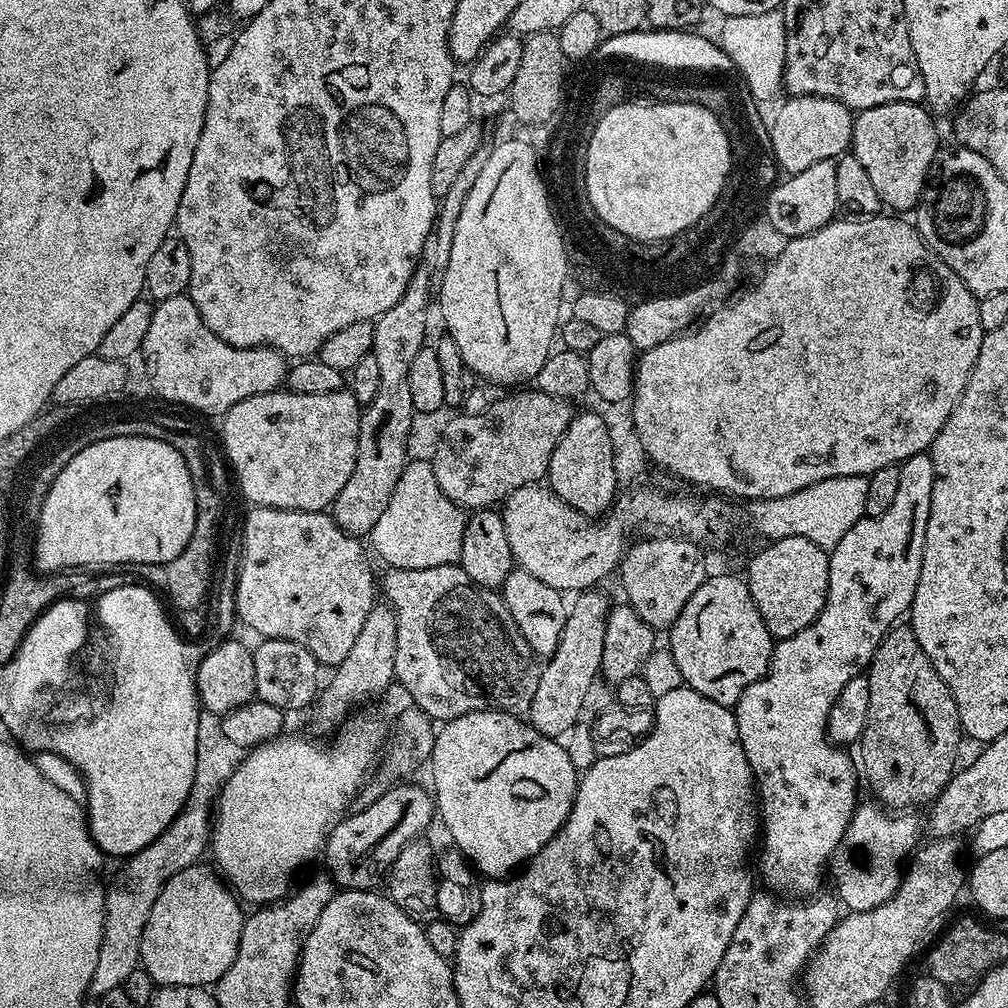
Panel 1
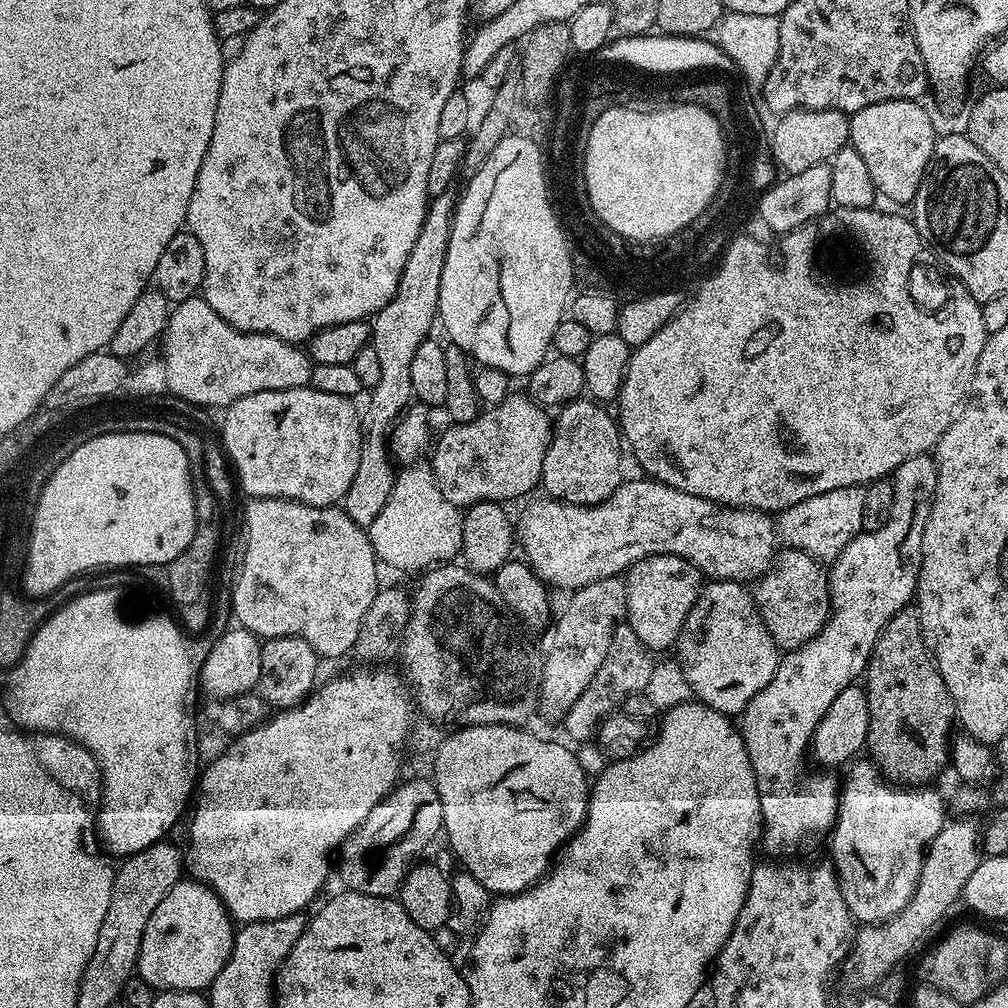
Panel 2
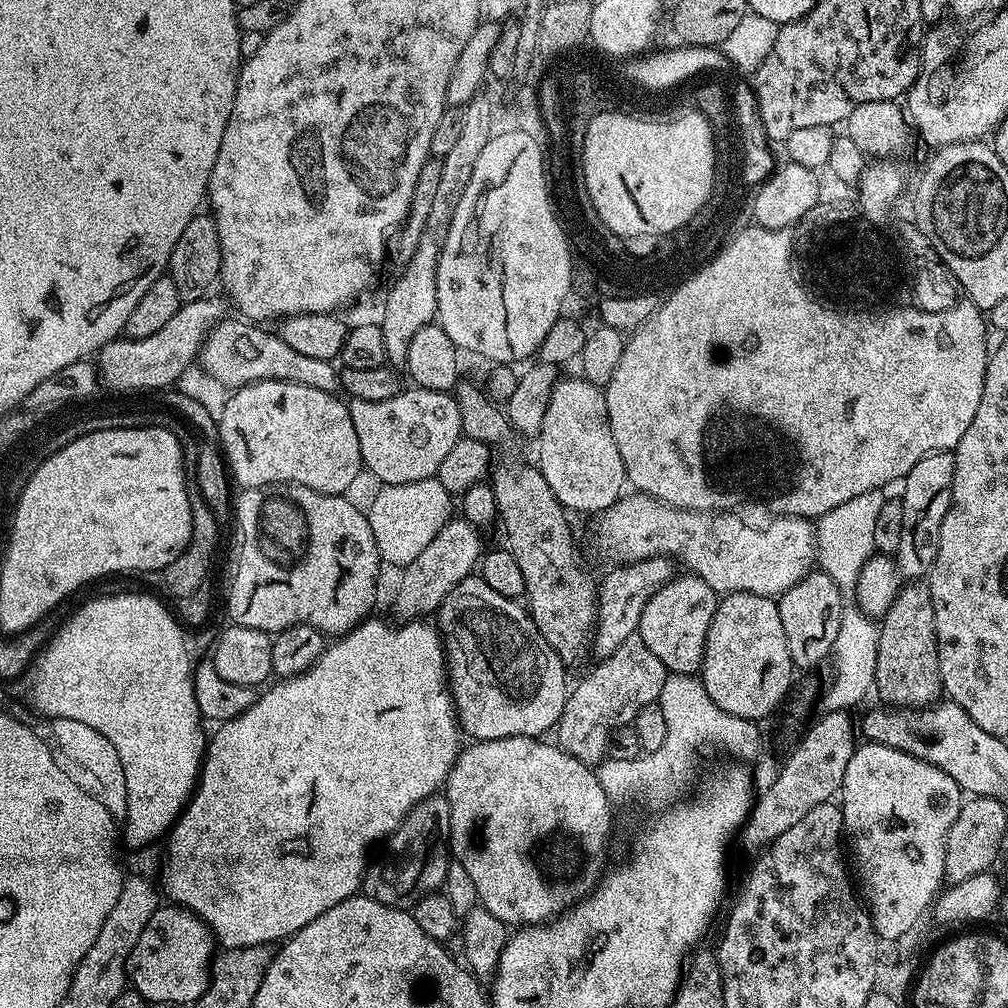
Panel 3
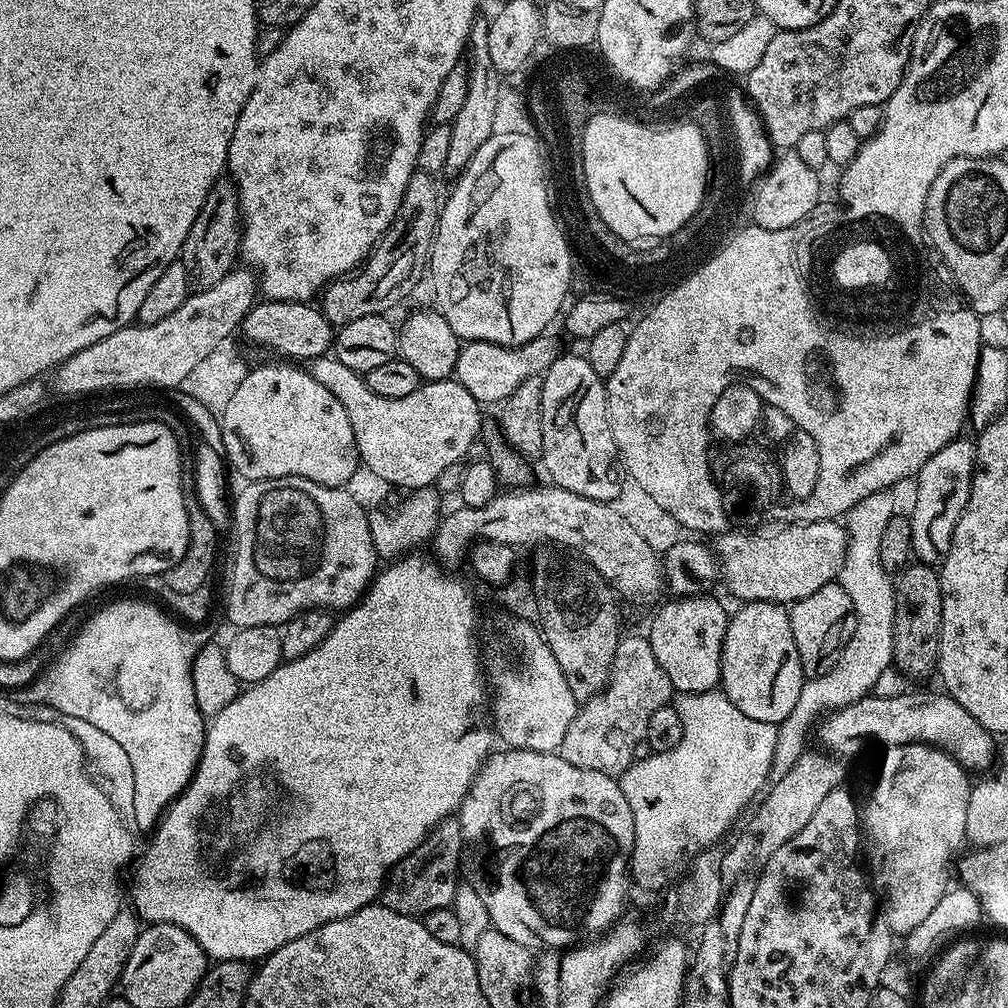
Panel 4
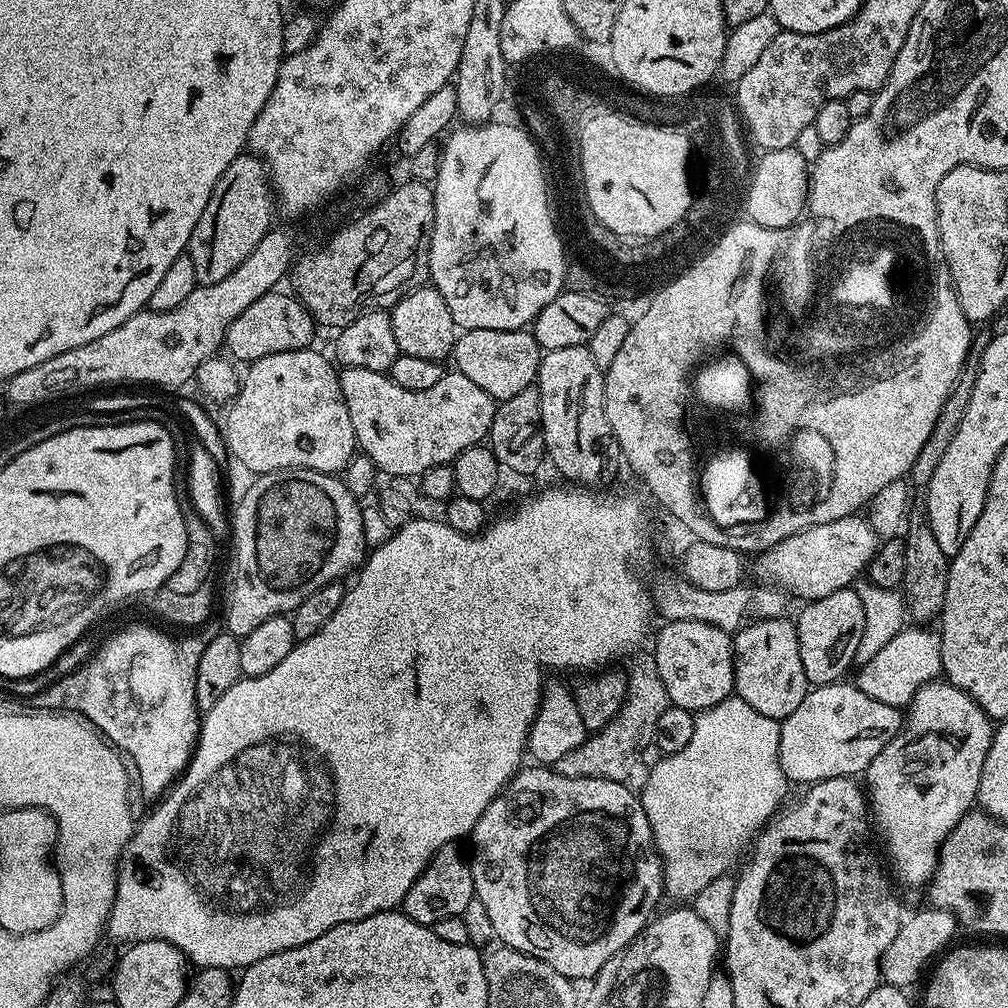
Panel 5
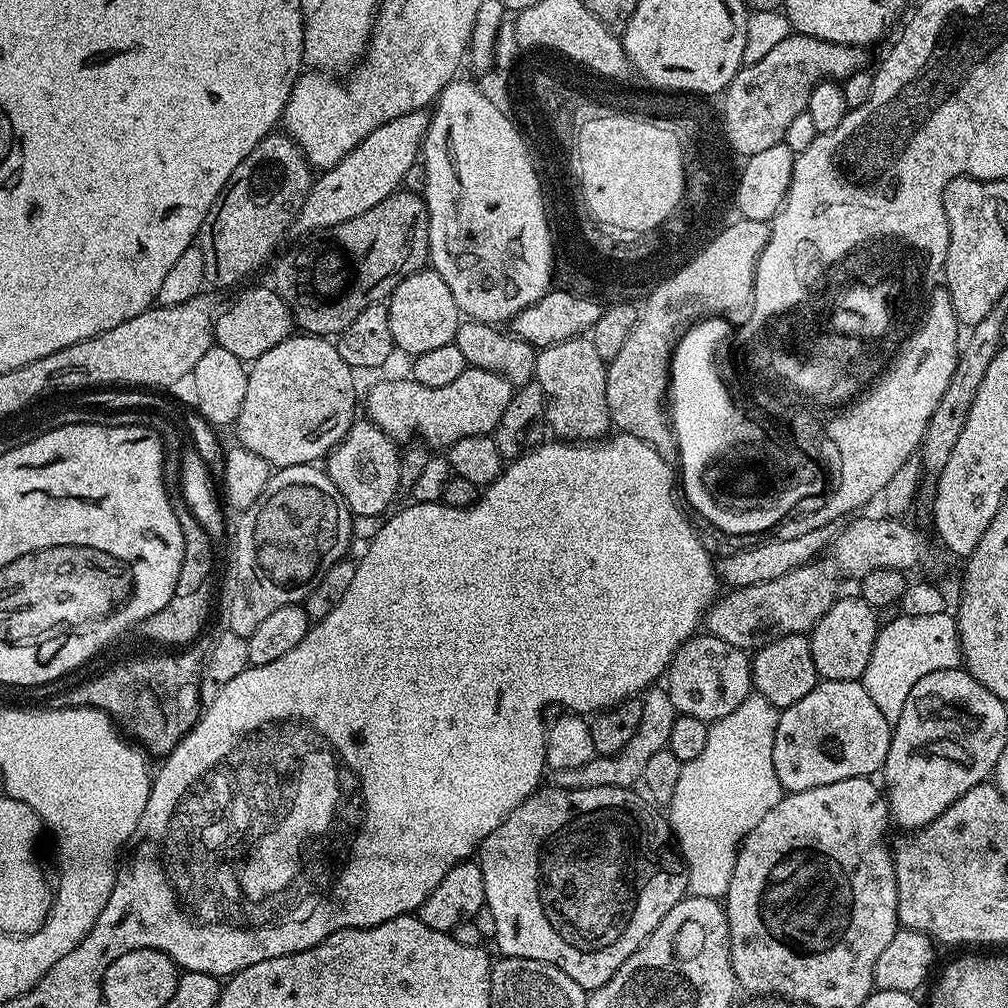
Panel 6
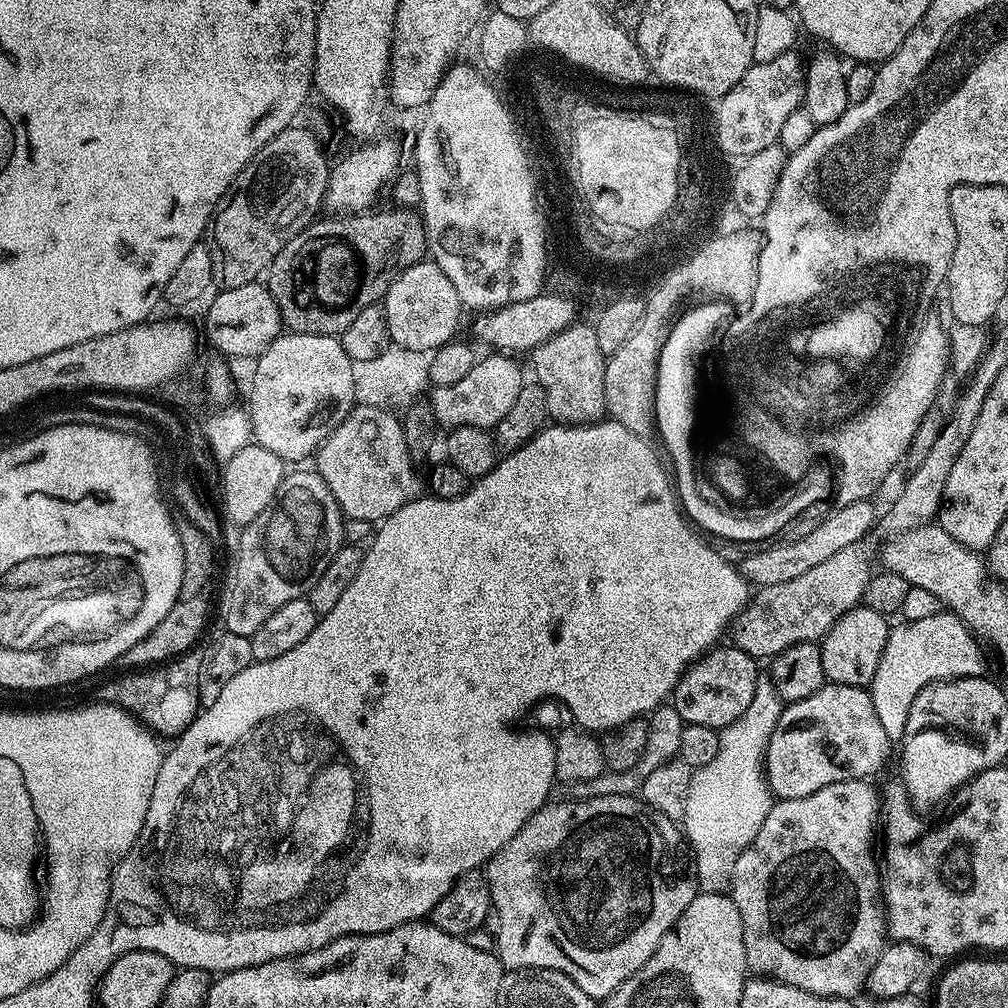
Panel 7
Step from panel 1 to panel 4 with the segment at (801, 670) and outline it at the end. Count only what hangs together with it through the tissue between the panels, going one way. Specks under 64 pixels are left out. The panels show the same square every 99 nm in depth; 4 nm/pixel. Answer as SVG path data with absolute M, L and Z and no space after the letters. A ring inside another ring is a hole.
M971 439L951 440L938 454L920 467L914 477L916 501L912 504L912 555L921 564L943 565L950 550L954 526L970 498L972 474L976 467L976 446Z

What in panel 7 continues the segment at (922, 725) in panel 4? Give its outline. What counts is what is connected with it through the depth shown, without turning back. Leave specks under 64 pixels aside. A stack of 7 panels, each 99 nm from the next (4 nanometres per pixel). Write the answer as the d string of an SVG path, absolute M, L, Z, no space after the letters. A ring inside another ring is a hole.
M825 683L823 688L819 688L810 698L791 701L785 707L784 712L778 718L778 726L774 726L774 734L768 743L768 755L766 757L766 779L768 787L772 789L773 797L789 800L790 798L806 798L806 794L814 794L814 790L822 790L822 786L830 786L834 782L846 782L847 780L862 780L871 777L871 772L876 772L884 764L884 759L888 756L890 741L886 730L882 730L882 722L878 722L878 714L874 714L874 702L872 693L868 688L855 688L845 684Z

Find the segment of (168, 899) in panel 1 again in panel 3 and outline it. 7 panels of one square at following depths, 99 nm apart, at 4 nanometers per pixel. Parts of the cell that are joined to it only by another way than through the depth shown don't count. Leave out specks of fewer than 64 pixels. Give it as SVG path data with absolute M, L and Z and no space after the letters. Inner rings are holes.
M161 906L156 909L150 922L146 922L146 930L138 934L138 942L128 959L127 983L149 1005L195 1005L208 988L214 959L212 944L212 931L200 917L179 906Z

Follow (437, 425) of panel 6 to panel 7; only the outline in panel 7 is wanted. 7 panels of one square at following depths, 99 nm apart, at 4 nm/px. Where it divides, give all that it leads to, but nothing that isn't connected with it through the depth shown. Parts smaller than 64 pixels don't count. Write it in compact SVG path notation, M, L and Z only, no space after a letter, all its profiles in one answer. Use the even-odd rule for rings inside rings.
M488 354L481 359L462 378L462 382L454 382L454 386L433 387L430 405L434 410L437 421L441 425L448 424L449 429L466 426L475 428L495 429L502 418L506 418L510 406L518 399L518 394L523 390L526 383L524 372L515 364L513 357L508 354Z

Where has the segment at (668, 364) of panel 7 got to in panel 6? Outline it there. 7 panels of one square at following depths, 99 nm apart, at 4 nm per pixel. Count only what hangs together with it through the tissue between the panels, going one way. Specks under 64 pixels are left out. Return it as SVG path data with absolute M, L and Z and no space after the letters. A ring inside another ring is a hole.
M712 316L701 318L680 337L676 344L676 350L672 353L672 367L670 369L670 379L668 382L667 403L670 405L670 423L672 425L672 435L674 437L674 448L678 453L680 451L680 468L684 471L684 496L688 499L687 507L697 512L717 533L723 533L724 536L733 536L735 538L748 538L752 534L748 528L752 528L752 520L760 520L760 516L724 516L724 512L712 512L712 500L704 496L704 489L700 488L700 464L712 456L712 440L720 440L720 432L728 432L732 428L732 408L728 408L728 400L724 400L724 388L716 384L716 372L712 372L712 344L724 336L726 327L722 323L717 323Z

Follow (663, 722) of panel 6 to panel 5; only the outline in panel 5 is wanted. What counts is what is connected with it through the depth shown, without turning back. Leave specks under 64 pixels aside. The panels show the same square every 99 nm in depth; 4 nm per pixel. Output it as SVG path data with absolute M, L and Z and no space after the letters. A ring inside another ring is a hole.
M640 654L631 661L632 669L627 669L628 693L618 714L605 728L589 735L566 758L558 758L555 770L566 778L606 778L607 780L627 781L632 767L636 768L640 751L653 743L658 726L658 718L669 708L666 686L658 674L655 655Z

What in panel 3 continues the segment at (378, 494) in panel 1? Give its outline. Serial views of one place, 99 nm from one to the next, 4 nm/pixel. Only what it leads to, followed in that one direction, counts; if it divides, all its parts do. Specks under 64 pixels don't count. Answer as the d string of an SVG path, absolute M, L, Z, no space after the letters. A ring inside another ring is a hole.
M477 96L465 104L462 109L462 131L458 133L450 154L440 160L438 190L434 190L434 203L429 217L426 218L426 226L422 226L418 234L414 254L403 265L404 269L401 270L396 285L388 292L388 301L384 304L384 320L379 321L382 338L386 338L386 361L389 365L406 365L406 354L410 354L410 342L414 339L414 334L418 334L418 330L437 319L436 271L440 261L440 248L446 242L456 203L462 198L466 186L470 186L470 174L474 174L474 166L488 141L488 114L489 104L485 104Z

